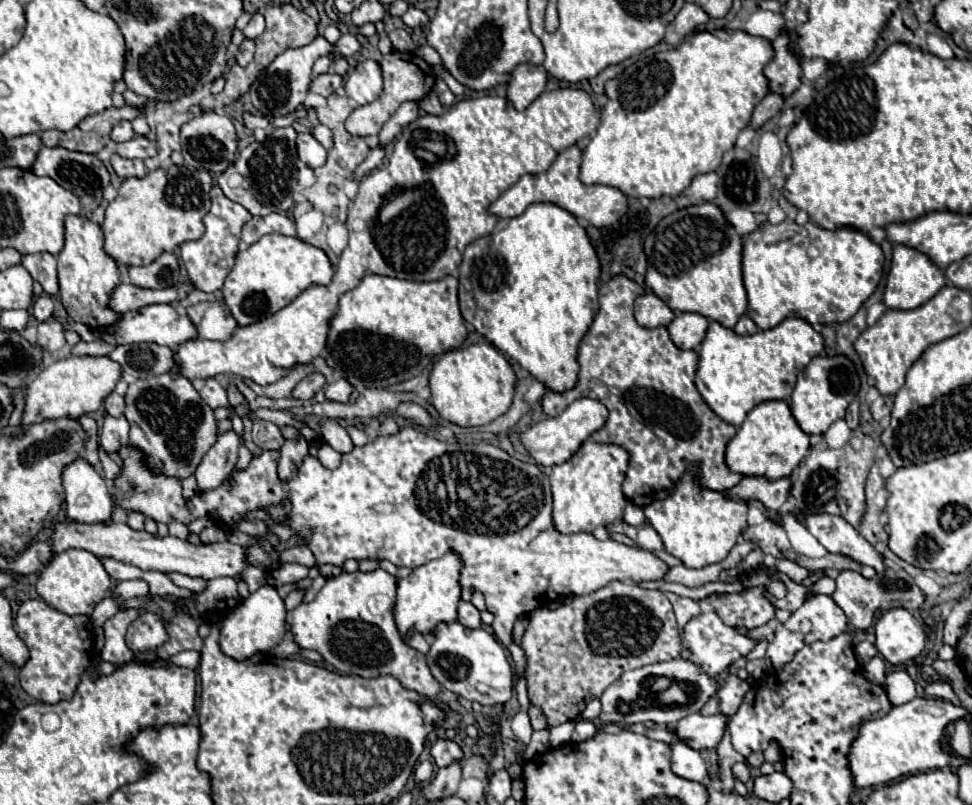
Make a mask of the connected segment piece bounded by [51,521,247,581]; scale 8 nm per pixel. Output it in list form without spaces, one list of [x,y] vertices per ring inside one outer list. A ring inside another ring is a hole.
[[[65,521],[55,525],[55,535],[51,539],[55,555],[79,547],[85,551],[91,551],[101,557],[113,557],[123,563],[135,565],[143,571],[161,571],[161,573],[183,573],[189,577],[201,577],[201,579],[217,579],[217,577],[237,577],[239,571],[247,567],[245,553],[241,545],[233,545],[229,541],[219,543],[199,543],[193,545],[183,539],[175,539],[171,535],[159,537],[151,535],[147,531],[135,531],[125,523],[109,523],[109,525],[81,525],[75,521]]]

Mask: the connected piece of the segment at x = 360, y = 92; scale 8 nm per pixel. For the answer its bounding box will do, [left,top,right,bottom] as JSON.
[343,61,383,105]

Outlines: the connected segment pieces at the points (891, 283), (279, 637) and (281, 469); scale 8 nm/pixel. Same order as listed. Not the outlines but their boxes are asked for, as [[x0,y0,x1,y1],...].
[[883,245,945,309],[219,583,285,661],[277,439,309,479]]

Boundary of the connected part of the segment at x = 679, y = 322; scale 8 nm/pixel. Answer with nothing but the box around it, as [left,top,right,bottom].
[667,313,709,351]

